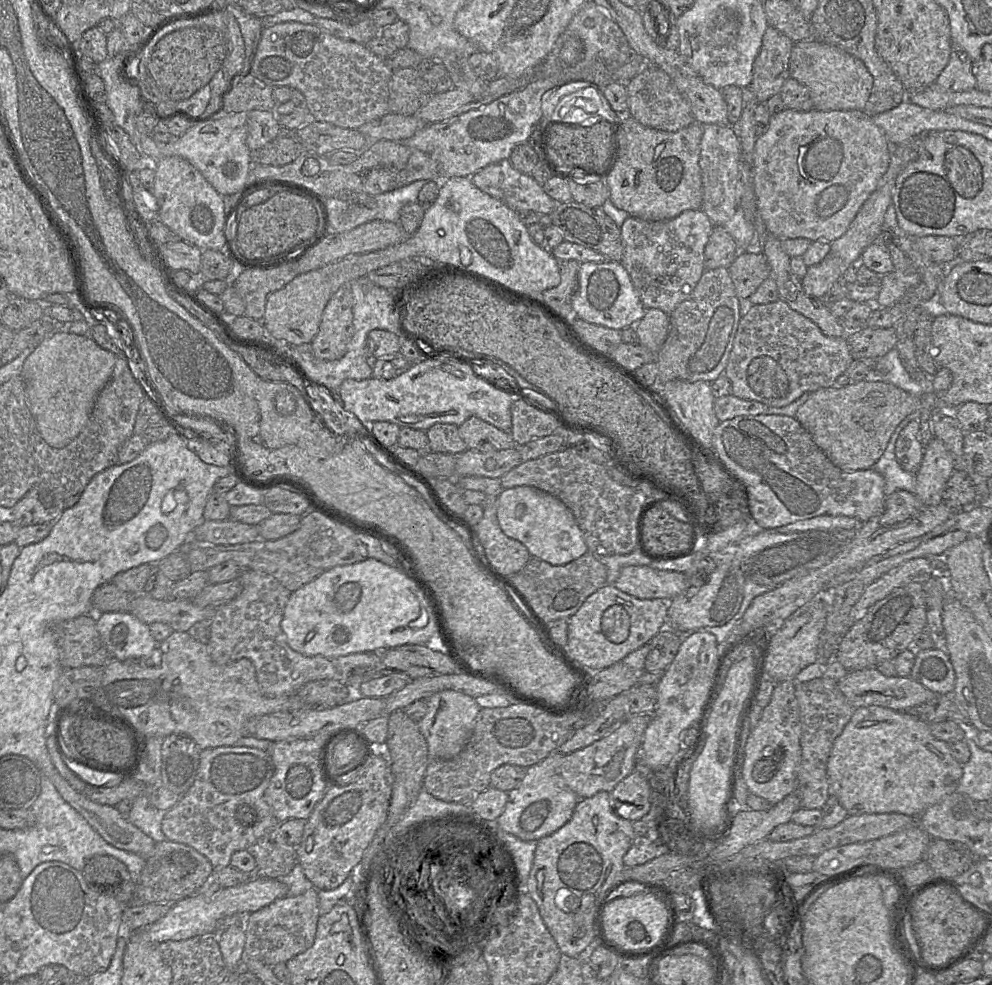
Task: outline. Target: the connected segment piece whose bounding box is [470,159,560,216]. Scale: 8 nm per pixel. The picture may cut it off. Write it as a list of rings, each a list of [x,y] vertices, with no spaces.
[[[509,159],[491,163],[477,171],[471,177],[473,184],[484,193],[498,199],[515,212],[533,211],[543,216],[549,216],[558,203],[547,195],[542,186],[528,174],[516,170]]]

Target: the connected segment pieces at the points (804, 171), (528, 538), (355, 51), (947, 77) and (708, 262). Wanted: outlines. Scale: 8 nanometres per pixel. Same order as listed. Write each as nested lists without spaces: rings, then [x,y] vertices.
[[[789,108],[771,116],[768,130],[757,138],[751,155],[752,186],[756,199],[756,208],[770,235],[779,239],[805,238],[811,242],[827,241],[832,243],[848,230],[863,204],[880,183],[890,162],[890,144],[884,132],[873,122],[872,118],[862,110],[820,111],[812,109],[805,112]]]
[[[516,486],[503,489],[497,498],[497,519],[505,535],[521,542],[532,557],[551,565],[567,564],[588,551],[570,509],[559,498],[538,488]]]
[[[283,22],[265,26],[258,42],[250,74],[272,87],[288,86],[304,95],[310,118],[343,128],[358,129],[389,111],[389,83],[393,70],[365,45],[337,38],[313,24]]]
[[[953,45],[949,62],[935,83],[948,91],[954,92],[975,89],[976,78],[973,74],[973,63],[965,50]]]
[[[714,226],[704,249],[705,270],[729,268],[738,253],[739,249],[732,236],[722,227]]]

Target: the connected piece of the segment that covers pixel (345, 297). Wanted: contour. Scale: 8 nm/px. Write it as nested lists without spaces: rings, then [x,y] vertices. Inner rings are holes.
[[[348,284],[338,289],[324,308],[318,333],[311,342],[314,357],[324,361],[343,357],[354,333],[352,308]]]

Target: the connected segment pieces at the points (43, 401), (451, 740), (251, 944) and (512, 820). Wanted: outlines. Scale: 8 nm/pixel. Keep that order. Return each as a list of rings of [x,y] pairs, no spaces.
[[[55,332],[44,339],[23,364],[28,408],[44,441],[52,448],[63,448],[87,424],[99,392],[110,380],[117,355],[100,347],[91,336]]]
[[[443,690],[428,700],[428,711],[418,722],[420,732],[426,739],[430,760],[449,760],[457,756],[468,743],[481,707],[474,697],[455,690]]]
[[[313,887],[301,895],[278,899],[268,906],[246,915],[244,923],[246,942],[242,958],[252,958],[264,963],[267,966],[273,967],[279,963],[286,963],[298,954],[301,954],[309,949],[314,943],[317,922],[320,916],[317,891],[323,890],[317,890]]]
[[[554,751],[542,761],[527,768],[521,783],[508,792],[504,811],[496,820],[500,829],[521,840],[539,840],[554,833],[570,820],[580,798],[560,776],[564,756]]]

